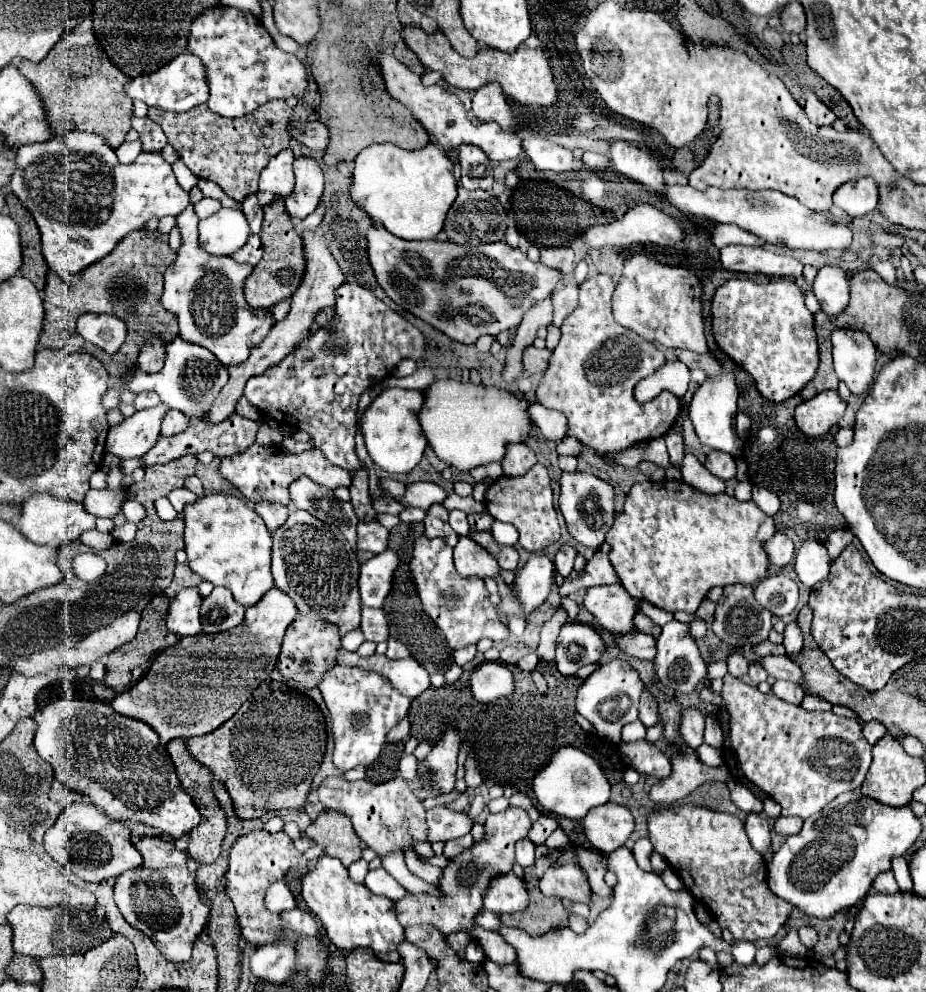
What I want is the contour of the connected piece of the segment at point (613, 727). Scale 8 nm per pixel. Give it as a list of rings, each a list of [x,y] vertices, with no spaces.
[[[610,661],[610,663],[600,665],[580,685],[578,695],[576,695],[576,711],[592,723],[592,727],[602,739],[614,745],[620,745],[622,743],[620,729],[626,723],[632,723],[638,719],[638,699],[640,699],[642,689],[644,689],[642,679],[626,661]]]

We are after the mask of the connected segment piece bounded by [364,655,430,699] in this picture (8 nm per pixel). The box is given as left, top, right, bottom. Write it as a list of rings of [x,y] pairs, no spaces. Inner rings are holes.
[[[372,655],[364,659],[364,669],[372,669],[388,679],[392,685],[406,697],[414,699],[430,687],[430,675],[424,667],[420,667],[412,657],[408,659],[388,659],[386,655]]]

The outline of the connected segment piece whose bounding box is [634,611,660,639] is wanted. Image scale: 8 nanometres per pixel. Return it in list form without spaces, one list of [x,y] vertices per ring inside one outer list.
[[[636,611],[636,615],[634,615],[634,627],[636,627],[638,631],[642,631],[642,633],[652,635],[654,639],[660,635],[660,627],[658,627],[648,615],[644,615],[642,611]]]

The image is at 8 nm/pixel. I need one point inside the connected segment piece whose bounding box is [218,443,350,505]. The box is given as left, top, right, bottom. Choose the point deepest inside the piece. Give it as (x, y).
(263, 472)

